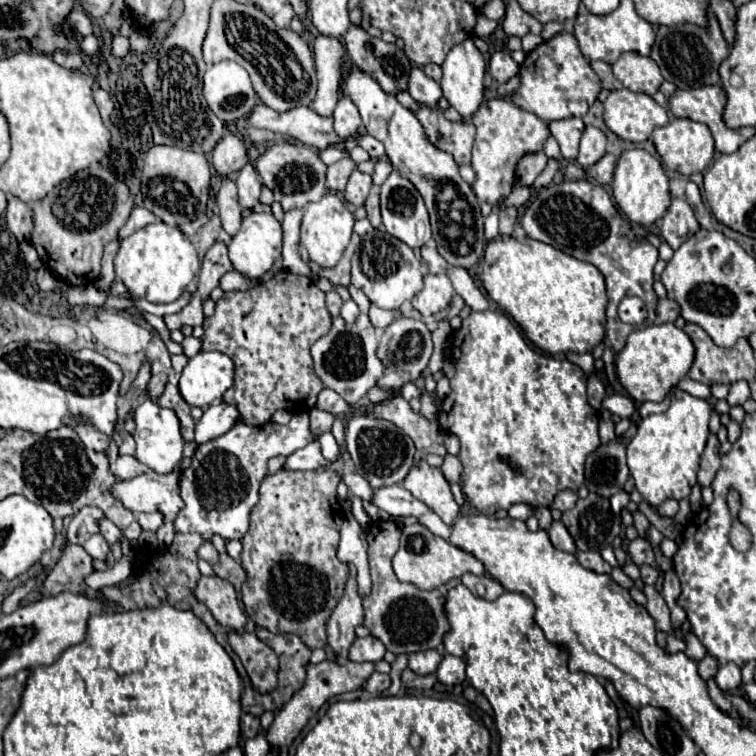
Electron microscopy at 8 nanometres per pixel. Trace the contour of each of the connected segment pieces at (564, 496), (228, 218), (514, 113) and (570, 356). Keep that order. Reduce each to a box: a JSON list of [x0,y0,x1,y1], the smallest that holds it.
[[552,491,578,511],[216,179,240,237],[470,97,550,205],[566,353,594,375]]

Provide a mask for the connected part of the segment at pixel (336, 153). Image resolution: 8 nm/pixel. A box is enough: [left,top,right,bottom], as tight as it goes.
[318,149,348,165]

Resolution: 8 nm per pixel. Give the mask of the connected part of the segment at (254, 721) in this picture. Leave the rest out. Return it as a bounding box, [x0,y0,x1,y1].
[242,715,260,735]

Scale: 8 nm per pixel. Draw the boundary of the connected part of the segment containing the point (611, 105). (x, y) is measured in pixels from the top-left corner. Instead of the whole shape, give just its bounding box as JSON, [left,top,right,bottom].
[604,89,668,143]

